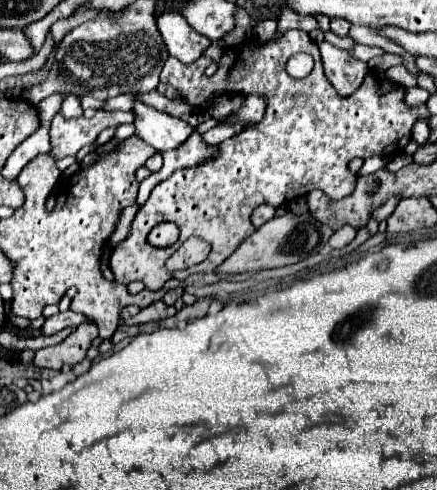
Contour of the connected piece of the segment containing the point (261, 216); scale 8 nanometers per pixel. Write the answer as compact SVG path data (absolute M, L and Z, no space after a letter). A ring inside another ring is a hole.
M262 204L262 206L258 206L258 208L254 210L254 214L252 214L252 224L254 224L256 228L260 228L264 222L268 222L270 218L274 218L274 214L276 214L276 208L272 208L272 206L268 206L268 204Z

